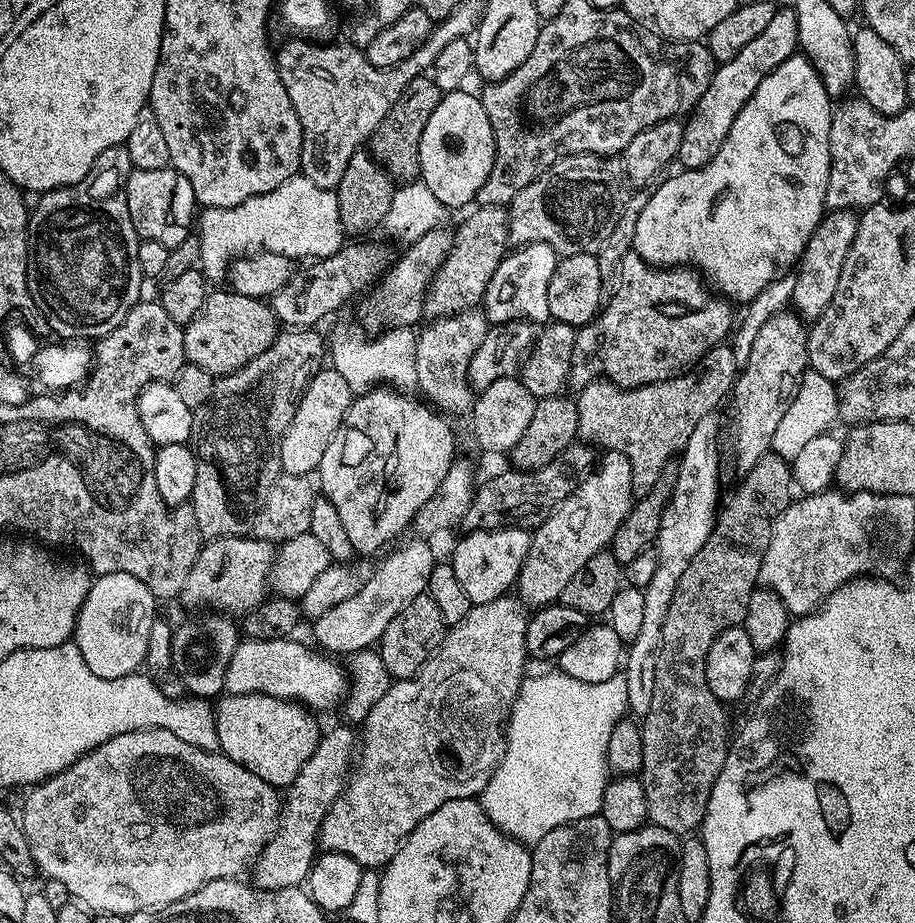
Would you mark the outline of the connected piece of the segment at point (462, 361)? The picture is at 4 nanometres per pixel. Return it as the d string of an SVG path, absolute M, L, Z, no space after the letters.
M475 307L453 316L441 316L429 324L432 324L429 328L421 327L416 337L419 391L424 391L429 396L427 399L437 409L471 413L474 389L468 380L470 358L474 358L474 352L478 350L478 346L482 346L482 340L486 338L490 327L488 318L479 307Z

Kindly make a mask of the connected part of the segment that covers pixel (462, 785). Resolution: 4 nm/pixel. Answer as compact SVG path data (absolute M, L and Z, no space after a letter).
M512 594L502 598L494 598L494 602L474 604L466 614L466 618L462 618L462 622L451 625L445 631L444 640L440 643L440 647L420 667L418 675L412 676L408 680L396 680L388 687L386 694L382 694L382 698L378 698L378 702L374 702L370 714L362 725L364 736L362 732L358 740L358 755L355 757L354 767L351 769L348 782L344 786L344 793L330 806L330 810L321 824L318 844L324 852L341 852L349 855L364 870L383 869L385 864L392 861L394 854L402 846L402 842L414 830L414 826L418 826L418 822L422 822L422 818L426 818L426 814L434 814L434 810L438 810L438 806L442 806L451 800L457 800L458 798L471 800L483 793L485 786L487 786L494 774L494 770L500 765L504 757L504 751L508 745L508 720L512 716L512 707L520 693L520 685L526 679L524 663L529 663L530 660L528 647L526 646L529 615L529 609L524 601Z

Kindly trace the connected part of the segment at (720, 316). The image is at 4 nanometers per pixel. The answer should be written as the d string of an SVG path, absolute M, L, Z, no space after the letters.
M635 250L630 251L626 258L622 258L620 279L601 307L600 315L576 333L568 383L579 390L591 380L603 378L613 380L619 388L637 388L683 376L685 372L695 369L714 345L723 344L729 339L734 328L731 307L733 305L725 297L705 283L697 269L691 266L647 264Z

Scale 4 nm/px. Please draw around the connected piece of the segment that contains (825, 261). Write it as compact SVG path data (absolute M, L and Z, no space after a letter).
M852 210L825 215L814 230L810 242L806 242L804 253L800 255L794 272L796 285L790 303L805 321L817 320L822 310L830 306L830 298L834 298L834 290L838 290L838 278L842 278L842 265L846 262L846 254L850 254L850 246L854 242L857 219L857 213Z

